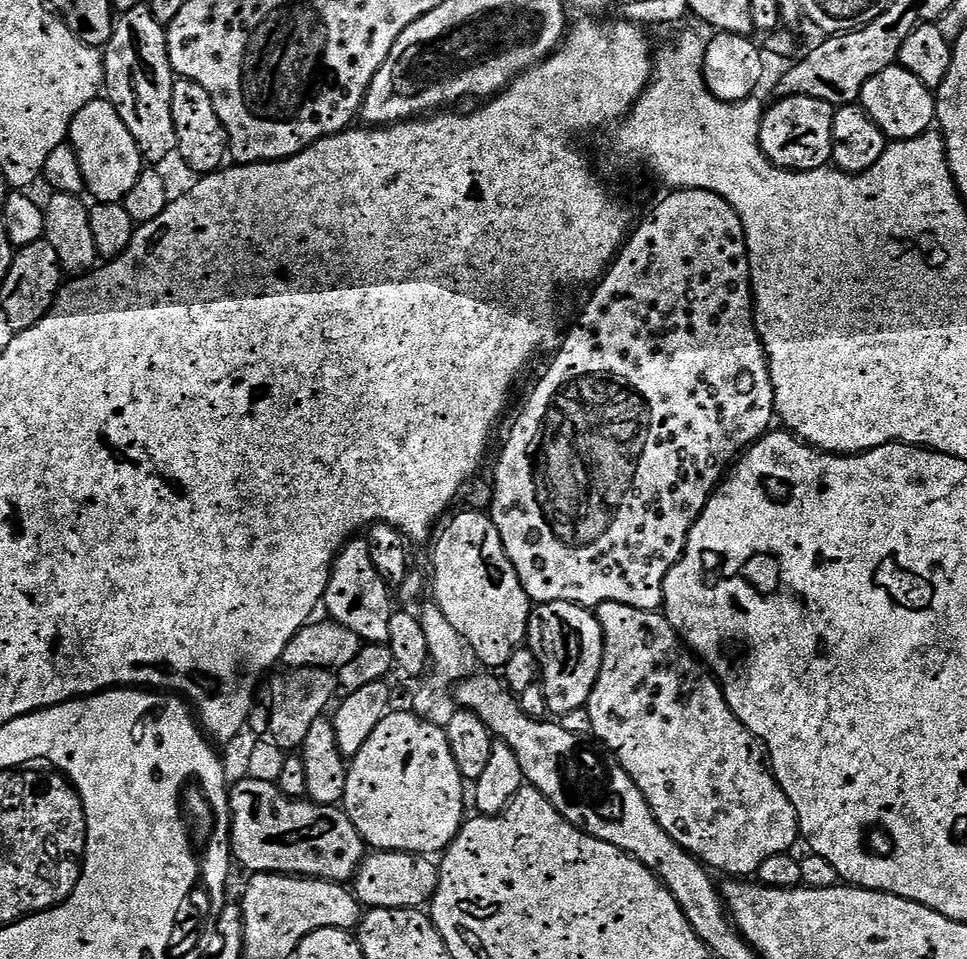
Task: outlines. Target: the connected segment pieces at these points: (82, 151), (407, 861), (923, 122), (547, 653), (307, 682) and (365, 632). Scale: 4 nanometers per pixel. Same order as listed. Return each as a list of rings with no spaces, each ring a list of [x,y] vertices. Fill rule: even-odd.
[[[107,98],[92,100],[85,108],[78,110],[78,114],[72,120],[70,143],[73,150],[78,154],[78,162],[82,166],[85,189],[89,193],[92,191],[96,195],[95,199],[100,202],[123,201],[124,196],[130,193],[130,190],[139,180],[142,171],[142,157],[130,130],[126,130],[126,122],[122,122],[118,110],[114,110],[114,106]]]
[[[373,851],[365,855],[354,877],[354,895],[365,909],[423,909],[438,890],[440,870],[435,859],[414,852]],[[433,860],[433,861],[432,861]]]
[[[899,66],[882,70],[882,74],[874,74],[874,78],[862,86],[858,103],[892,142],[918,138],[938,120],[938,100],[933,89],[918,82],[910,70]]]
[[[550,602],[549,604],[538,604],[532,609],[532,617],[528,620],[528,634],[526,637],[527,647],[536,651],[534,657],[538,665],[538,676],[542,681],[544,697],[548,712],[553,717],[568,716],[585,707],[598,682],[598,674],[602,670],[602,658],[604,657],[604,631],[595,615],[581,604],[570,602]]]
[[[296,666],[284,671],[288,672],[281,676],[273,675],[273,680],[269,684],[267,681],[257,695],[250,717],[250,728],[257,732],[257,737],[267,738],[285,750],[296,750],[303,745],[311,724],[325,715],[324,707],[333,703],[332,691],[335,693],[338,685],[335,675],[326,668]]]
[[[354,538],[337,553],[322,602],[331,615],[329,617],[350,629],[361,641],[385,644],[389,640],[390,618],[394,611],[390,593],[389,585],[380,576],[370,556],[367,539]]]

